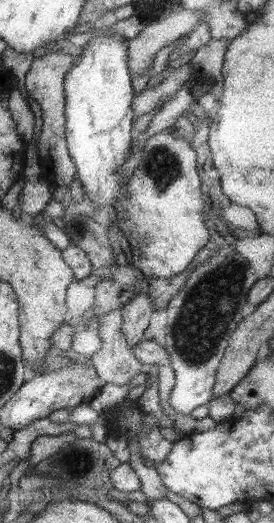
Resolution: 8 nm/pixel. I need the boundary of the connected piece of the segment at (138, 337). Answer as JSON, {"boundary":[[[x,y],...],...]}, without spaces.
{"boundary":[[[141,292],[135,294],[129,304],[121,308],[122,333],[125,335],[127,344],[134,349],[144,339],[144,331],[148,329],[151,315],[151,298],[149,294]]]}

